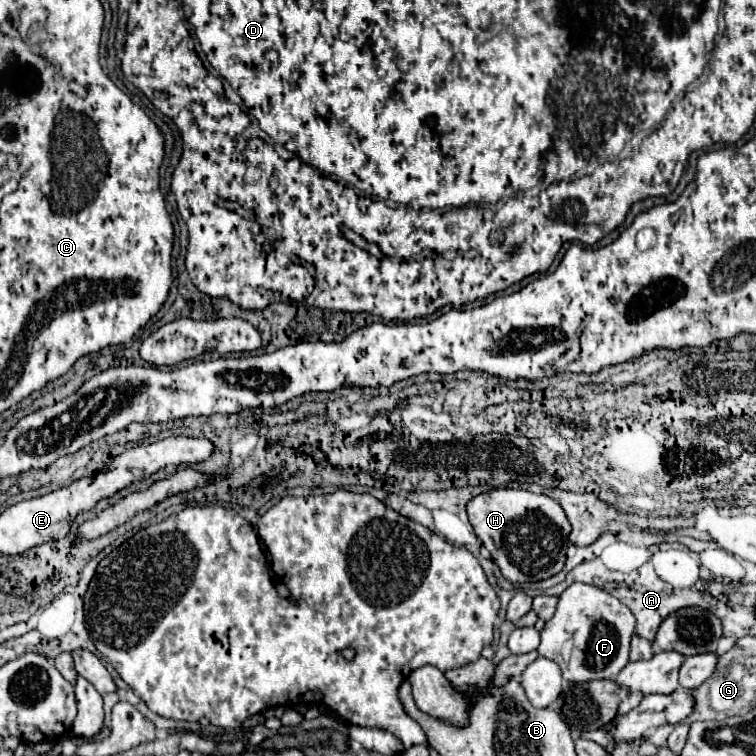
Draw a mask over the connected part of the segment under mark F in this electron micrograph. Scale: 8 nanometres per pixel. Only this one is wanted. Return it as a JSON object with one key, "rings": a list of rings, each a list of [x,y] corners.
{"rings":[[[572,583],[558,599],[558,609],[550,621],[546,621],[544,629],[540,631],[540,647],[538,653],[540,657],[546,657],[554,661],[562,669],[562,677],[572,683],[588,683],[594,679],[614,679],[624,665],[628,663],[628,647],[630,639],[634,635],[636,619],[632,611],[620,603],[616,597],[610,593],[588,585],[588,583]]]}

